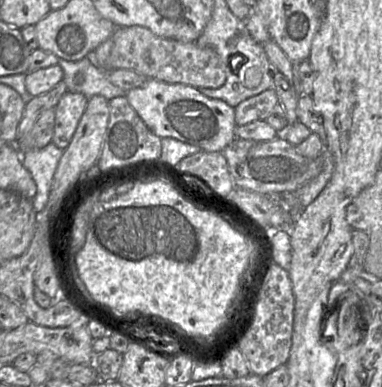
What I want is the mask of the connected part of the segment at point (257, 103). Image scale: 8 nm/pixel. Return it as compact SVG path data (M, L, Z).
M273 88L244 100L234 108L236 126L266 120L277 104L279 101Z

